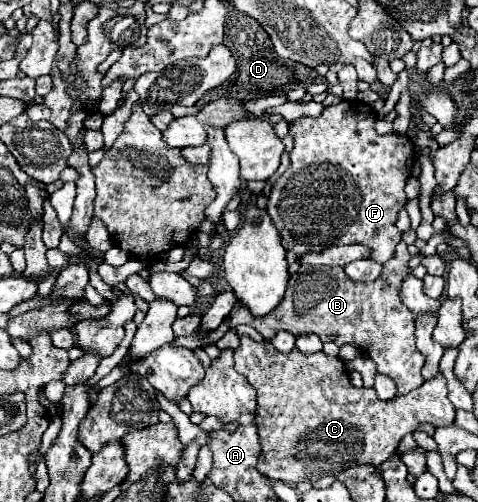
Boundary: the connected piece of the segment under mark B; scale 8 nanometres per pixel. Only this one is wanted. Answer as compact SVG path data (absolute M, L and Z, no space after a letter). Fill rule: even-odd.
M401 241L396 246L393 257L383 265L379 278L369 284L349 280L341 266L301 264L299 272L291 276L285 300L281 302L281 308L277 308L277 312L271 312L269 316L257 320L255 316L251 316L247 306L237 302L231 314L225 318L225 324L229 326L229 330L233 330L235 326L247 322L265 340L271 340L271 330L287 330L295 336L315 332L317 336L321 336L323 342L335 342L337 346L353 344L371 356L381 374L387 374L395 380L399 396L407 394L425 382L421 376L425 356L415 348L413 316L409 316L409 310L405 308L405 304L401 304L399 297L401 284L411 272L409 260L411 254L407 244Z

